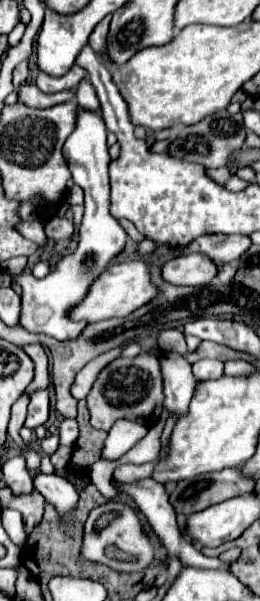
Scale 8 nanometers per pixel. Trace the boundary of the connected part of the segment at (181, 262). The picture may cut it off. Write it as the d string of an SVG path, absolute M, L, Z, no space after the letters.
M190 253L162 265L162 279L172 285L208 285L218 275L218 265L204 253Z

